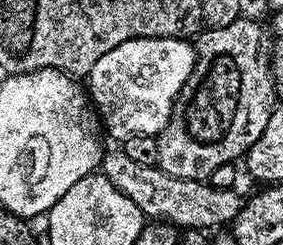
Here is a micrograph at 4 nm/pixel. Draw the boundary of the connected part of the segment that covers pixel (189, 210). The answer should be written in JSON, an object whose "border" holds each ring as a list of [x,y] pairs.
{"border":[[[117,149],[114,155],[109,153],[104,156],[103,174],[123,194],[131,197],[131,201],[135,201],[135,205],[139,205],[139,209],[150,220],[176,221],[185,229],[209,229],[205,227],[221,227],[224,223],[225,226],[232,224],[243,202],[242,196],[236,195],[236,190],[215,188],[209,181],[200,179],[171,177],[163,173],[156,165],[145,167],[141,163],[131,161],[131,157],[127,157],[121,149]]]}

